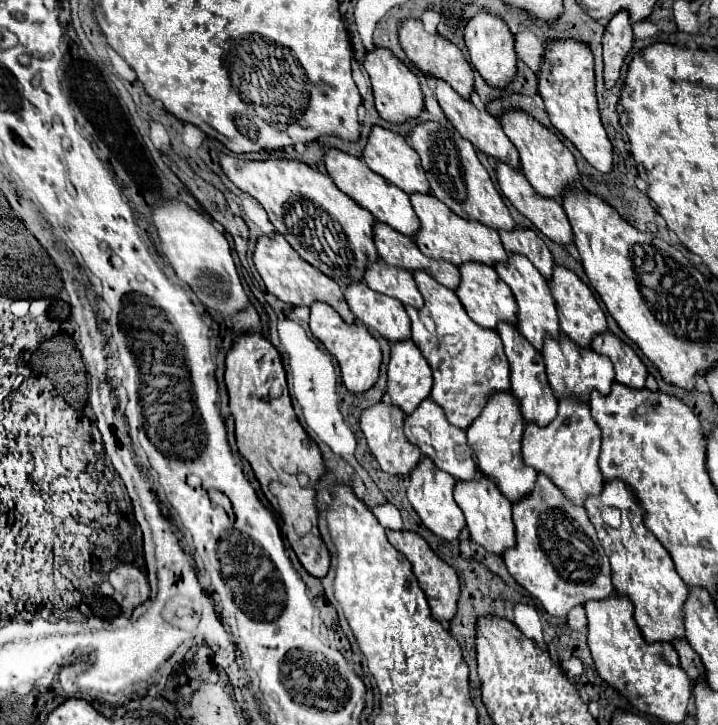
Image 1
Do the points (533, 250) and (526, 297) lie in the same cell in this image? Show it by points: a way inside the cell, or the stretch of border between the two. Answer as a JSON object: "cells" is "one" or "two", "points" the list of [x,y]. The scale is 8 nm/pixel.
{"cells":"two","points":[[509,254],[529,259],[538,269],[538,274],[541,274],[542,278],[545,278],[546,282],[548,282]]}

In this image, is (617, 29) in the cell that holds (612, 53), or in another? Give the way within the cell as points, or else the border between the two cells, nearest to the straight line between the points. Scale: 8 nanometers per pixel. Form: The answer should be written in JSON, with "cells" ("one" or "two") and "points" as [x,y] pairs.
{"cells":"one","points":[[614,40]]}

